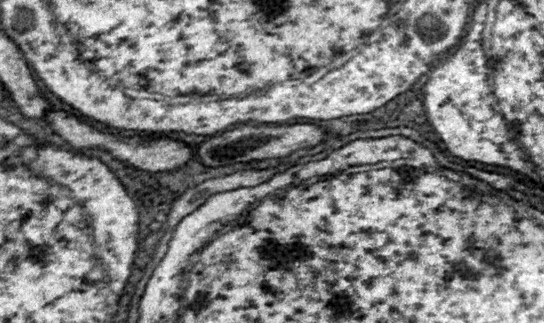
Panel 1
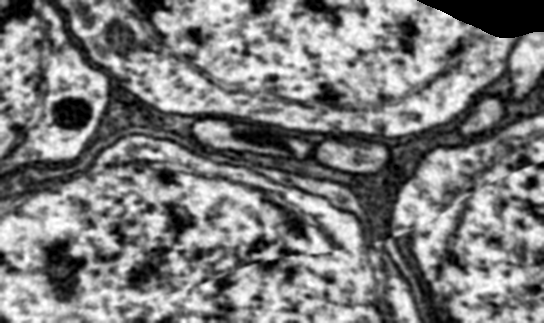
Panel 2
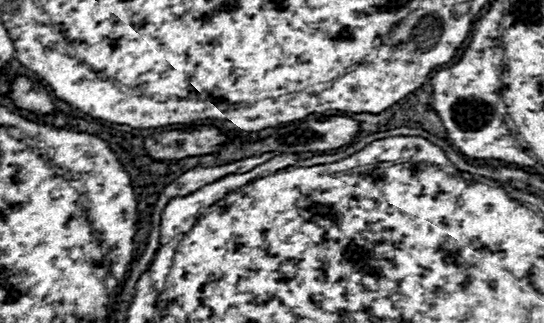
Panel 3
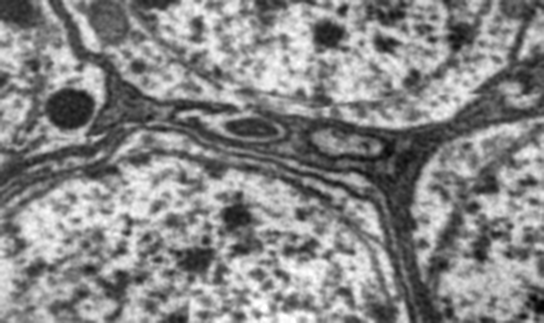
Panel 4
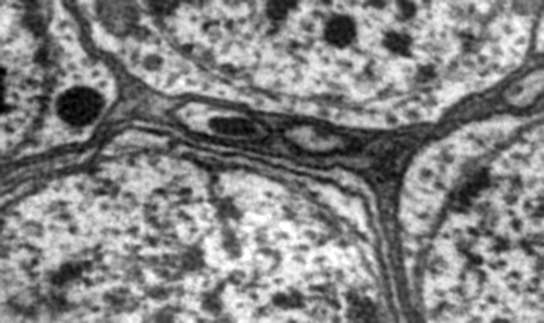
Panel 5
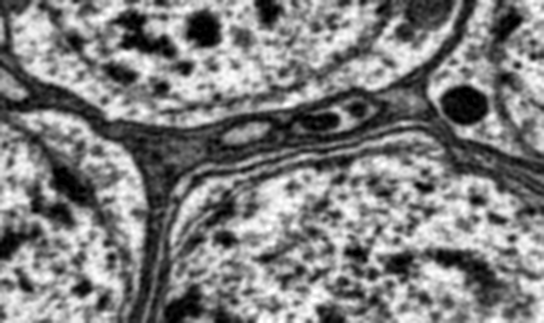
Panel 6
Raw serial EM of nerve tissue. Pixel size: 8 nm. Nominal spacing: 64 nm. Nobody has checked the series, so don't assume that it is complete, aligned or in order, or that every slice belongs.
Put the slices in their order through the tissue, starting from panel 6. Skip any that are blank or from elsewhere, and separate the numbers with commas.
6, 5, 4, 3, 2, 1

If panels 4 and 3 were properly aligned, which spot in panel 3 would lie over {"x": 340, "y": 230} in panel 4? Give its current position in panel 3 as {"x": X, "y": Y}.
{"x": 205, "y": 225}

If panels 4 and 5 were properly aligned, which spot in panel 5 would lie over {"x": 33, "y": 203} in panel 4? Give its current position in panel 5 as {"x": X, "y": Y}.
{"x": 22, "y": 204}

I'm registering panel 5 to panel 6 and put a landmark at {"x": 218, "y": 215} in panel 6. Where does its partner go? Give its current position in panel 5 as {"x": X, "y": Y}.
{"x": 325, "y": 215}

